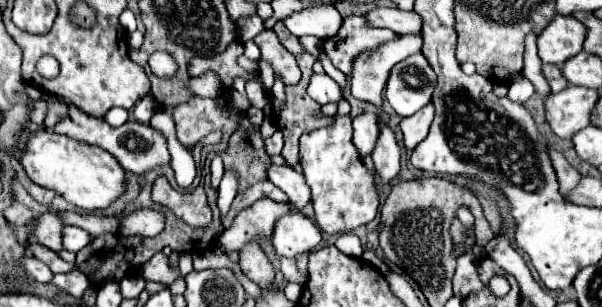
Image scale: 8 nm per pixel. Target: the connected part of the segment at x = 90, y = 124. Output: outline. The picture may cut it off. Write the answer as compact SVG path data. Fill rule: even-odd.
M71 107L69 117L55 125L55 133L61 133L61 135L67 135L67 137L71 137L75 141L97 145L97 147L109 151L121 163L121 167L125 171L137 173L137 175L143 175L143 173L159 167L159 165L169 165L169 161L171 161L169 151L167 151L165 135L159 133L157 129L153 129L151 125L145 125L145 123L139 123L139 121L127 121L125 125L113 129L103 119L91 117L91 115L83 113L81 109Z

